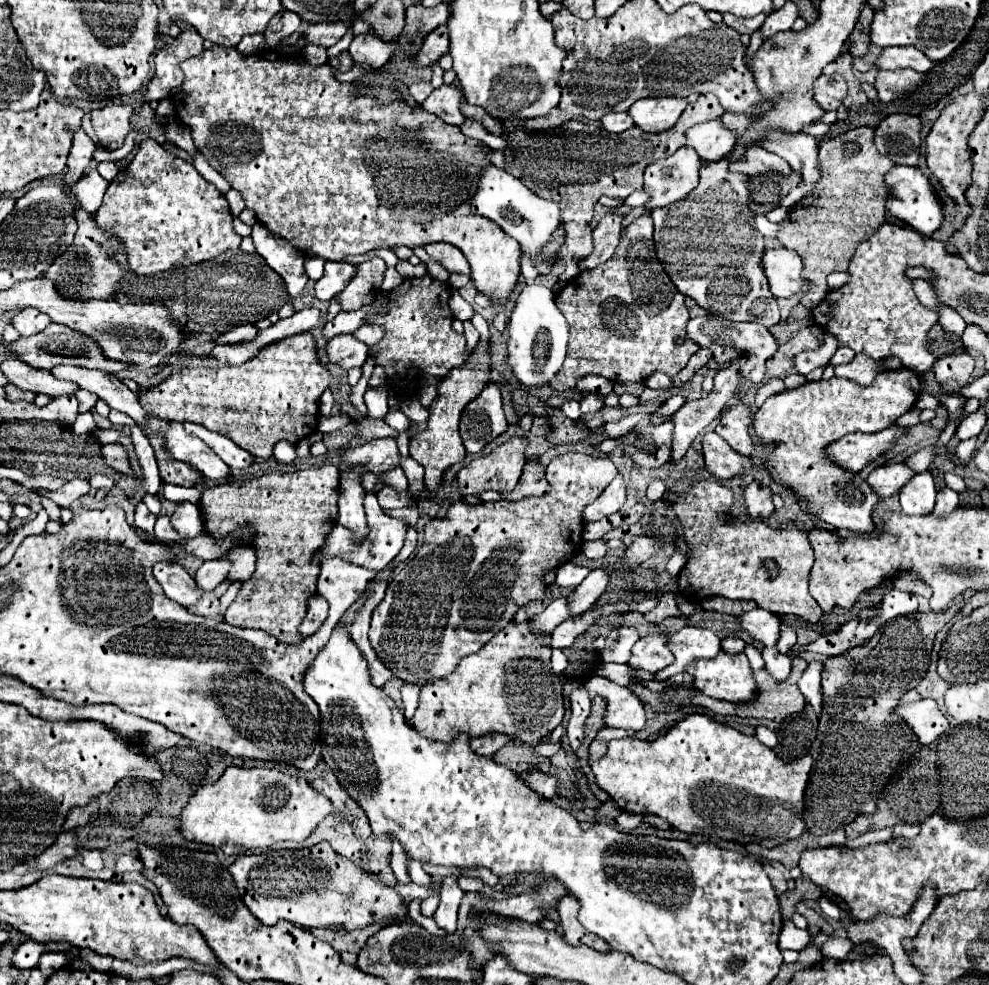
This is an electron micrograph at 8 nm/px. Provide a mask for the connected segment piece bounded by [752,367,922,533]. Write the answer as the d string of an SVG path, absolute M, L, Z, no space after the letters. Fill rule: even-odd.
M900 367L896 373L880 373L872 385L860 385L852 379L838 379L832 377L828 381L820 379L816 383L804 383L802 387L782 391L778 395L772 395L766 399L766 403L756 411L752 431L756 437L762 439L764 451L764 467L774 483L778 483L784 489L790 489L798 501L798 505L804 505L808 513L822 519L824 523L834 525L836 529L850 529L854 533L870 533L874 529L872 523L872 511L876 507L876 495L870 493L870 485L864 479L858 479L858 473L838 469L826 455L826 447L838 439L842 439L846 433L862 431L862 433L876 433L882 431L898 421L900 415L912 409L922 389L920 375L912 369Z

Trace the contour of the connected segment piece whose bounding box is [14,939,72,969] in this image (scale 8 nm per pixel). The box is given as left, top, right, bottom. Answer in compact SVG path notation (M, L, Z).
M28 939L14 951L14 961L18 969L34 969L42 953L68 953L70 949L72 947L68 943L34 943L32 939Z

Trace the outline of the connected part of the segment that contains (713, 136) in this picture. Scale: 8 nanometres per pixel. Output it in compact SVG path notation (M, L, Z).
M718 119L698 123L686 131L686 147L692 147L702 163L714 163L728 155L734 147L736 137L734 133L726 131Z

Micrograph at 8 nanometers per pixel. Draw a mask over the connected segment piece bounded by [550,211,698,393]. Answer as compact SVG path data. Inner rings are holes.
M646 211L626 229L622 229L620 245L604 265L598 265L590 271L582 271L576 279L568 281L568 285L556 295L556 305L560 313L566 315L570 325L570 341L566 361L558 375L550 381L550 387L558 393L572 391L576 389L578 379L586 375L600 375L620 383L646 381L654 371L676 375L698 351L698 345L692 343L686 333L686 323L690 317L684 299L686 297L672 285L670 277L666 275L656 257L652 241L652 217L650 211Z

